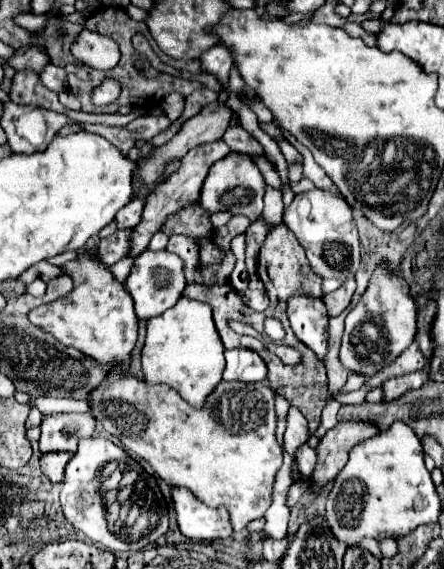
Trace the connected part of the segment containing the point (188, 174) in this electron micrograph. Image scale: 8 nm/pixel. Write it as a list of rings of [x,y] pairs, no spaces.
[[[220,139],[220,141],[214,141],[214,143],[206,143],[206,145],[202,145],[202,147],[198,145],[198,147],[194,147],[194,149],[188,151],[188,155],[182,159],[180,169],[174,171],[164,183],[160,183],[160,185],[146,197],[146,207],[144,207],[142,221],[140,221],[138,227],[134,227],[134,231],[132,231],[132,235],[130,235],[132,247],[130,247],[128,257],[138,257],[138,255],[148,247],[152,235],[160,231],[162,223],[164,223],[170,215],[174,215],[174,211],[178,211],[178,209],[182,209],[182,207],[188,207],[188,203],[196,203],[196,201],[198,201],[198,197],[200,197],[200,187],[202,187],[202,183],[204,183],[204,179],[206,179],[206,175],[208,175],[210,165],[212,165],[214,161],[226,157],[228,153],[230,153],[230,147],[228,147],[222,139]]]

